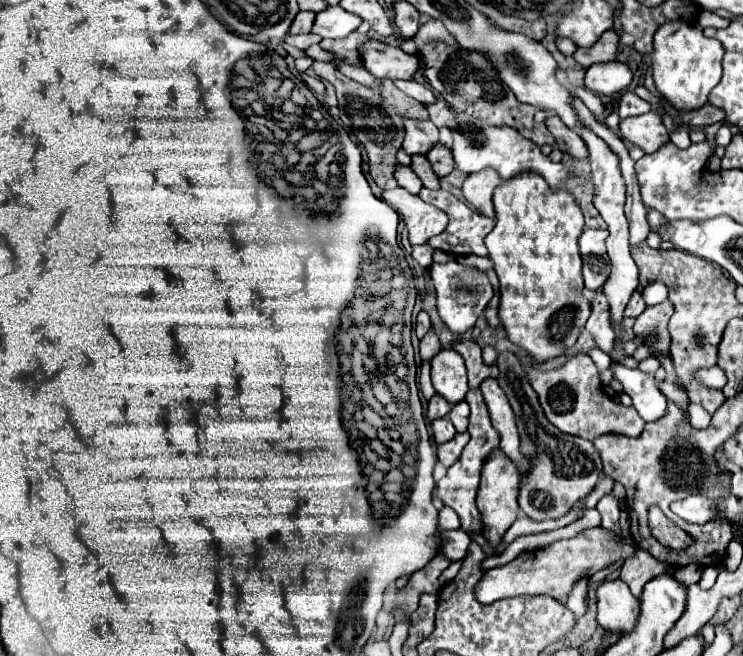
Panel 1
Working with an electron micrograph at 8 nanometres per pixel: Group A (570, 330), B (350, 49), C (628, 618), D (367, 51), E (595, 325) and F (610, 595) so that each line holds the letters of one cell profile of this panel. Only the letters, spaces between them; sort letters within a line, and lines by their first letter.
A
B
C F
D
E

